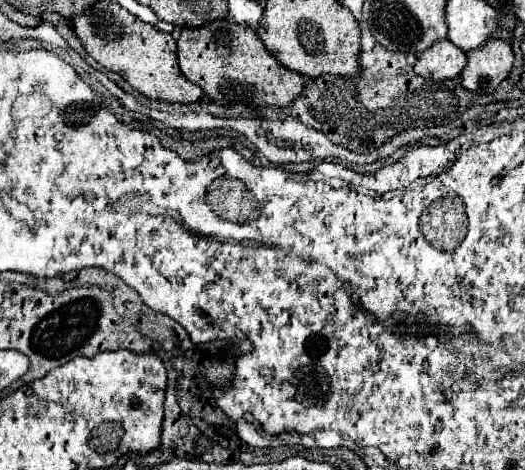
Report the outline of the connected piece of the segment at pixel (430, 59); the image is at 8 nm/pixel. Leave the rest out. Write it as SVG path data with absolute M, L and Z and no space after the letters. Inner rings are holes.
M438 40L434 46L424 50L416 64L414 70L422 78L432 78L432 80L446 80L446 78L456 78L466 64L466 54L458 50L448 40Z

